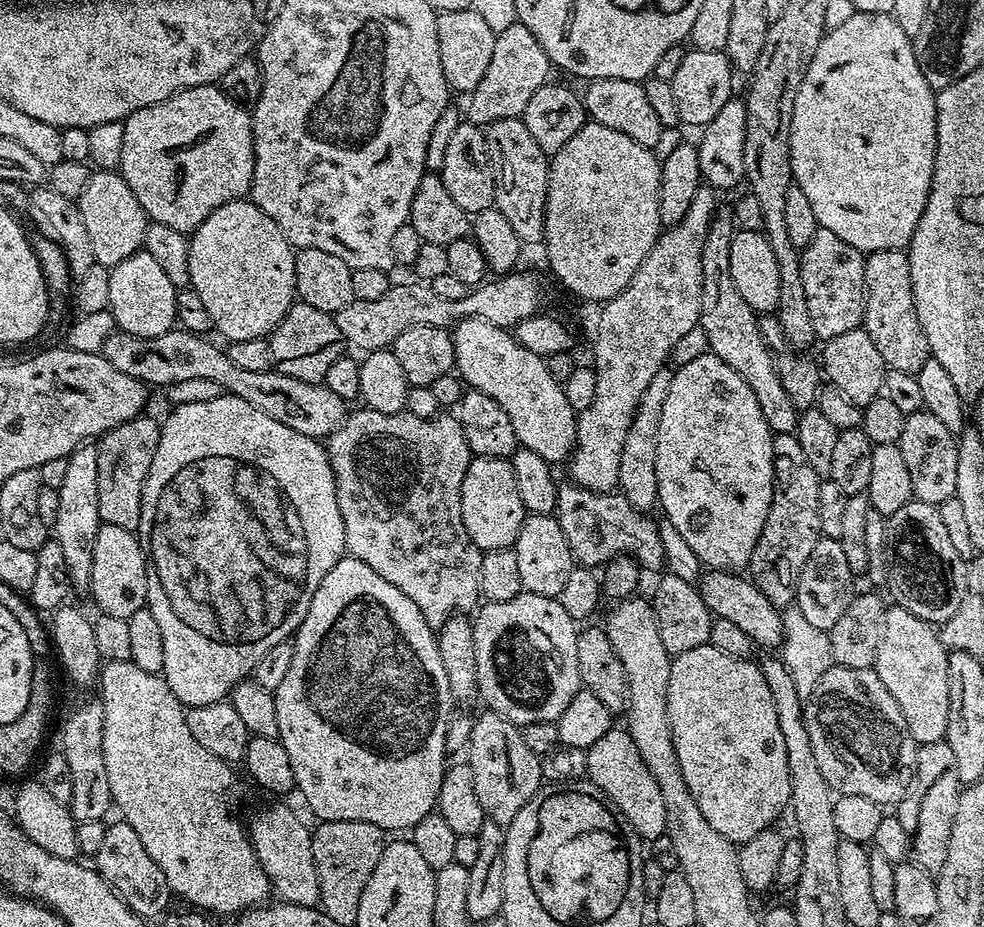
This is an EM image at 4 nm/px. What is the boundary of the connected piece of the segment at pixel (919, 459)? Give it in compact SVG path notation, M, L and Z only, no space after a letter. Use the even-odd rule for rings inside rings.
M919 410L909 411L904 417L902 438L899 448L907 473L910 474L912 495L917 501L939 506L947 499L956 496L958 486L958 446L957 437L941 423L934 414Z

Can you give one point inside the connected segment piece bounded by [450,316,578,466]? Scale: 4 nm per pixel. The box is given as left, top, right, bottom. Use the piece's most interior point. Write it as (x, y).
(489, 359)

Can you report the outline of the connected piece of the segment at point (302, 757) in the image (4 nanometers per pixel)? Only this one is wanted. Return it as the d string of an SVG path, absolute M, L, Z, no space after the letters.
M345 554L326 574L326 578L318 582L318 590L314 590L314 598L310 598L310 610L306 610L306 618L296 629L292 645L294 658L290 658L290 671L286 673L282 686L278 686L274 695L278 710L278 738L282 746L286 746L290 766L294 766L295 791L304 795L309 810L320 822L357 820L374 822L374 826L385 830L412 829L418 822L422 822L422 818L426 818L426 814L435 809L446 767L446 730L448 721L454 715L454 701L439 654L437 633L426 622L426 618L422 618L422 610L418 610L418 606L414 606L414 602L410 602L410 598L406 598L406 594L402 594L398 586L390 586L390 582L386 582L386 578L380 577L379 574L374 574L374 570L366 566L366 562Z

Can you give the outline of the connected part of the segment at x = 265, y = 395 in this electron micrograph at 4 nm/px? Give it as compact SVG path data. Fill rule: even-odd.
M173 326L166 334L158 334L158 338L138 338L117 330L102 342L100 355L120 373L130 374L130 378L140 380L145 386L171 386L191 380L218 382L227 395L250 402L254 410L262 410L262 414L274 418L274 422L282 422L282 426L290 426L290 430L298 430L298 434L306 434L313 440L323 441L348 415L350 408L345 397L327 388L327 383L302 382L275 370L242 370L230 362L223 347L211 344L208 339L207 335L186 332L179 326Z

